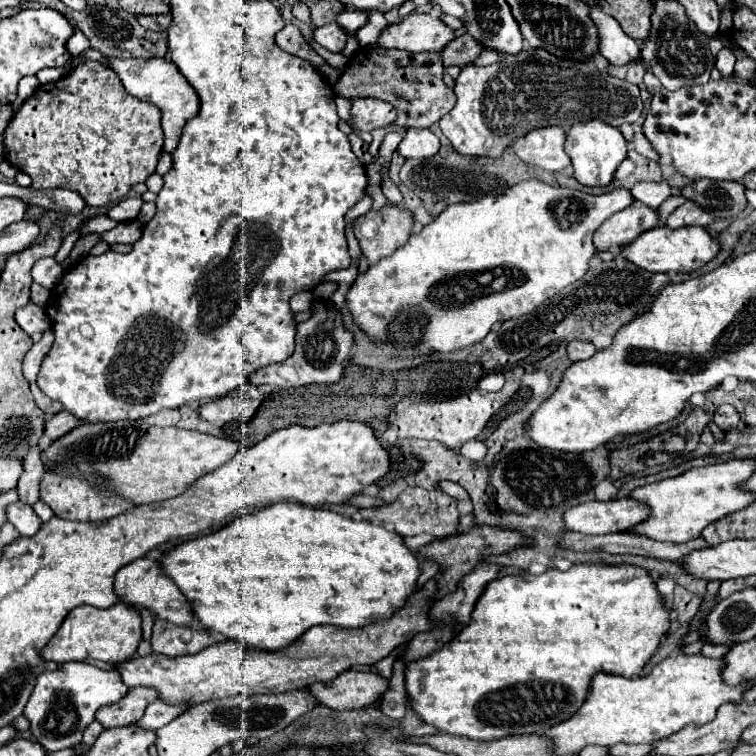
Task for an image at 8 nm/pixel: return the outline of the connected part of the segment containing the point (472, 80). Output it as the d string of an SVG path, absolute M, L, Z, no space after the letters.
M533 49L531 53L521 51L513 57L503 57L501 61L489 67L467 65L461 69L461 75L453 87L457 95L455 107L441 117L439 127L443 135L451 141L453 149L461 155L473 157L501 157L503 151L519 137L525 137L533 129L547 125L565 125L589 119L601 119L613 127L623 123L635 123L641 117L643 101L639 97L639 87L621 79L611 77L609 73L599 73L593 63L577 65L573 61L561 61L543 49Z

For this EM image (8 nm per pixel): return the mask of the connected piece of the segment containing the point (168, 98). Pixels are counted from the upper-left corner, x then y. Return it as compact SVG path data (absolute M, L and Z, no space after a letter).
M107 57L107 65L119 75L123 87L141 101L153 103L161 111L161 127L165 133L165 151L173 153L179 145L183 127L189 119L193 119L199 111L199 97L195 89L185 81L185 77L175 69L175 65L167 59L117 59Z

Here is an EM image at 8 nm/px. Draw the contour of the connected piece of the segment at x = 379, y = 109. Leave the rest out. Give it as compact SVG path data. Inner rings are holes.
M357 99L351 107L351 125L359 131L373 131L395 121L393 105L377 99Z

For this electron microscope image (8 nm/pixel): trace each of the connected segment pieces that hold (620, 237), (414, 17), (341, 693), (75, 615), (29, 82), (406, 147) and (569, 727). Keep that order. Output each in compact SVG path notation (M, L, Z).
M635 201L635 205L615 213L597 229L593 235L595 249L609 251L611 247L625 247L633 243L633 237L639 237L653 227L657 227L657 213L641 201Z
M411 13L405 19L387 25L381 31L377 45L381 49L401 49L409 53L439 53L443 45L447 45L453 37L453 31L445 23L441 23L441 19Z
M353 671L341 673L329 683L311 685L309 691L317 697L321 705L337 711L353 711L375 705L389 689L389 679L373 671Z
M123 601L115 603L109 609L81 605L67 615L59 631L49 639L45 649L41 649L43 651L41 655L49 661L59 661L59 663L99 659L117 665L135 655L139 641L141 641L141 617L139 611L135 611L131 605Z
M23 77L19 81L19 95L17 95L17 101L13 103L13 111L17 111L17 107L21 107L21 103L29 97L29 93L33 93L37 87L39 87L37 77Z
M409 129L397 153L405 159L427 159L439 151L439 139L429 129Z
M677 653L671 655L667 659L663 659L659 665L653 667L651 675L647 677L635 677L635 679L625 679L621 675L609 675L609 673L597 673L597 677L593 677L593 685L589 691L589 701L585 701L585 705L581 705L579 713L575 713L569 721L555 725L553 729L545 731L553 743L555 743L555 751L565 755L565 753L579 753L585 745L615 745L615 743L651 743L663 737L669 737L677 731L681 731L687 725L695 725L701 727L709 721L715 719L717 709L723 703L741 703L743 695L753 687L751 683L741 683L741 685L727 685L723 681L723 669L725 669L725 661L723 659L711 659L705 657L703 653L697 655L685 655L685 653Z

